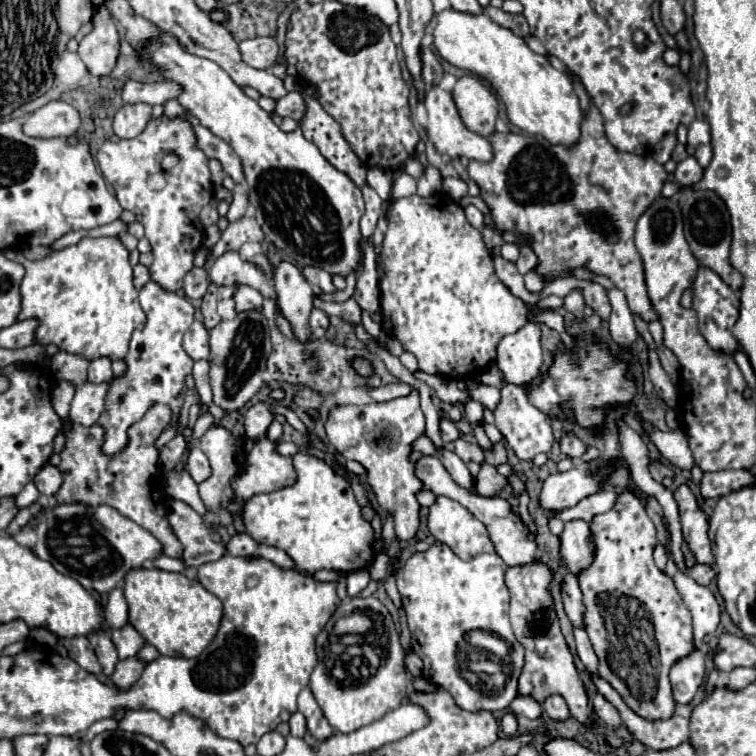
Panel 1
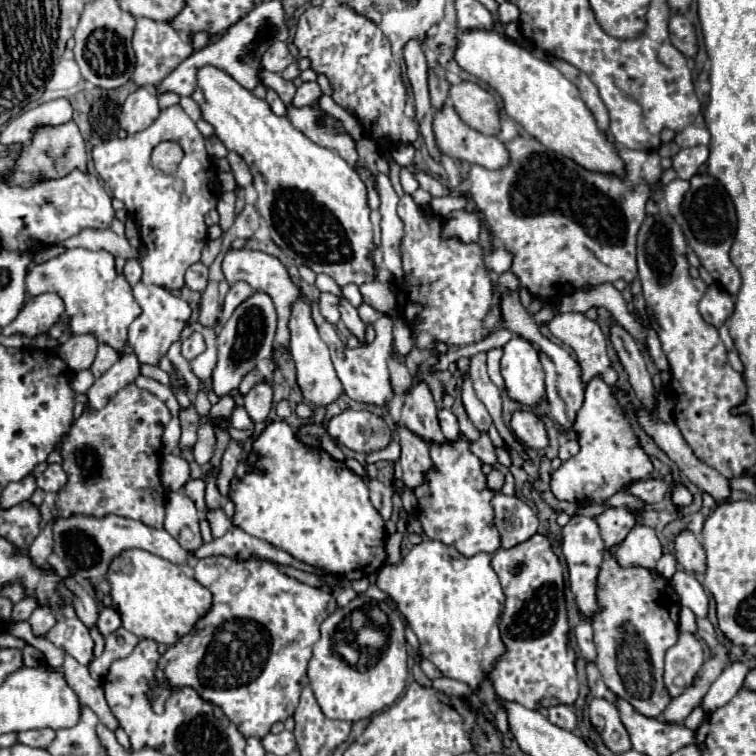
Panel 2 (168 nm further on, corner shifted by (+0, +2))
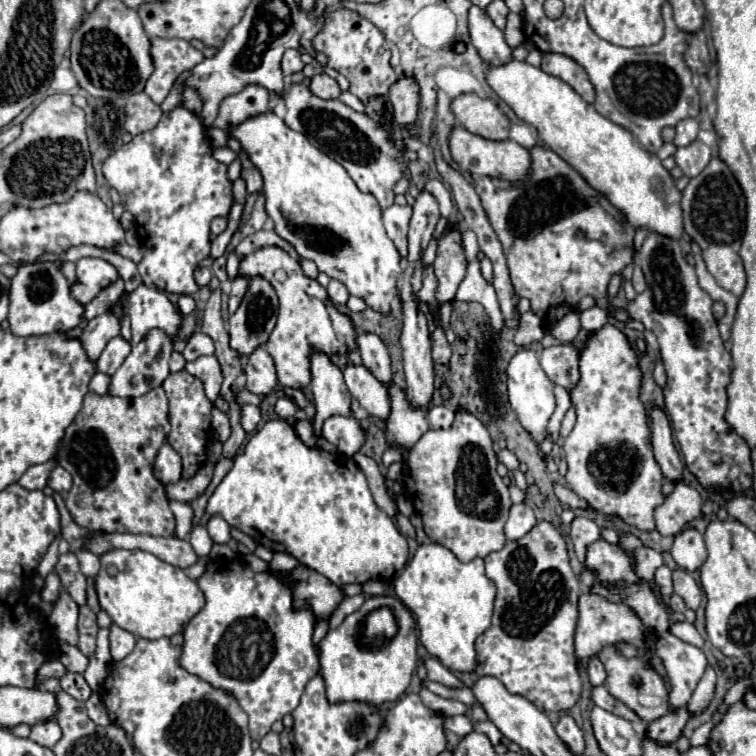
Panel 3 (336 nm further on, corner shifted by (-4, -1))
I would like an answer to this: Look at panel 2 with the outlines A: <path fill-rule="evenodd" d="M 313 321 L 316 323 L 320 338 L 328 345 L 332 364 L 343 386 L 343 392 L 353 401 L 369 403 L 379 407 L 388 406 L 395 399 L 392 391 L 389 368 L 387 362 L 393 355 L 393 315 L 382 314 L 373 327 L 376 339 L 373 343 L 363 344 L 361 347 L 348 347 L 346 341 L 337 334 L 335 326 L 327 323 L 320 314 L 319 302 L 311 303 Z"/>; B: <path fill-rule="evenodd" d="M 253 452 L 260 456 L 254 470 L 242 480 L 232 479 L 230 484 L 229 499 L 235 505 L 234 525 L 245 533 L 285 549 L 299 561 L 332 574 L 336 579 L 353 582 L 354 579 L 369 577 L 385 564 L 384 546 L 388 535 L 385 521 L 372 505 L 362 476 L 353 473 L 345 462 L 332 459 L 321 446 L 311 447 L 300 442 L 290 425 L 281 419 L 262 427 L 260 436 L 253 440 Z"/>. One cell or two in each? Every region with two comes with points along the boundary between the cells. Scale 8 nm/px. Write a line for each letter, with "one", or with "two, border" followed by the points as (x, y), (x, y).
A: one
B: one

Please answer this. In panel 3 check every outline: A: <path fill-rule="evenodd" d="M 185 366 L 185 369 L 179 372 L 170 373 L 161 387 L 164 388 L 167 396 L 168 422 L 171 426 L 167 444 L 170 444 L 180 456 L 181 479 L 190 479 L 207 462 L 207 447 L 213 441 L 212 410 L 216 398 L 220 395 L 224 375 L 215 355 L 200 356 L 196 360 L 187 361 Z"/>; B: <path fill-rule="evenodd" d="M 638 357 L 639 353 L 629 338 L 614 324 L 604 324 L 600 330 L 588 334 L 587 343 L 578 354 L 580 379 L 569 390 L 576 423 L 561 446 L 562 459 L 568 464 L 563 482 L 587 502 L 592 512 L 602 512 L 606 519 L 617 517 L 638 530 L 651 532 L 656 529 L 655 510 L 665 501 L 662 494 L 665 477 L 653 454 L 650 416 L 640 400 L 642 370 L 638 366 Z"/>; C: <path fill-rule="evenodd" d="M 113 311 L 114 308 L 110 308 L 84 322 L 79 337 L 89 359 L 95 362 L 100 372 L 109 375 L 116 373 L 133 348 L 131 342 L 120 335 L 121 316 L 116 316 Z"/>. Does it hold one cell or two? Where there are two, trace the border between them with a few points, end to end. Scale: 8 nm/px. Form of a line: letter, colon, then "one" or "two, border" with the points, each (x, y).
A: two, border (185, 368), (201, 382), (205, 395), (213, 403)
B: one
C: two, border (120, 336), (114, 336), (103, 347), (95, 363)

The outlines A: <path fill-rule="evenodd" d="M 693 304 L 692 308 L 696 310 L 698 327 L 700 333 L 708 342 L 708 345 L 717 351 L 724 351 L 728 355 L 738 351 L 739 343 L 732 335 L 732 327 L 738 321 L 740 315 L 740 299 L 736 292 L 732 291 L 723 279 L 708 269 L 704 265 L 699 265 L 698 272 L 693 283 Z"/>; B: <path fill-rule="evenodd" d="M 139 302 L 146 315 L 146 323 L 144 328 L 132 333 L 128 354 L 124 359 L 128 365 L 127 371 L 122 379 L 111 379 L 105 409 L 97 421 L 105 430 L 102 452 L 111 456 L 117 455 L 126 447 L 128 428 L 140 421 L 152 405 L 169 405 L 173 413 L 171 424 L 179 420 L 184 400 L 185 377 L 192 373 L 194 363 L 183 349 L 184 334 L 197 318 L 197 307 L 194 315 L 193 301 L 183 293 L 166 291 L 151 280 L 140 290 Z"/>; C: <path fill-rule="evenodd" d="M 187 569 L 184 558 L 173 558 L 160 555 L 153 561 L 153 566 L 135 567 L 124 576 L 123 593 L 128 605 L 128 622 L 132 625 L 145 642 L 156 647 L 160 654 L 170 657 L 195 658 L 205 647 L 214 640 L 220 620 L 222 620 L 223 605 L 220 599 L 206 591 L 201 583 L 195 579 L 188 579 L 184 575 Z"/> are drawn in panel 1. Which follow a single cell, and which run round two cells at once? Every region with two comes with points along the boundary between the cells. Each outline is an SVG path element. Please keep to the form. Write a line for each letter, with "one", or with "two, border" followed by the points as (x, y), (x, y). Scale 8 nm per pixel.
A: one
B: one
C: two, border (152, 566), (168, 571), (183, 572)

